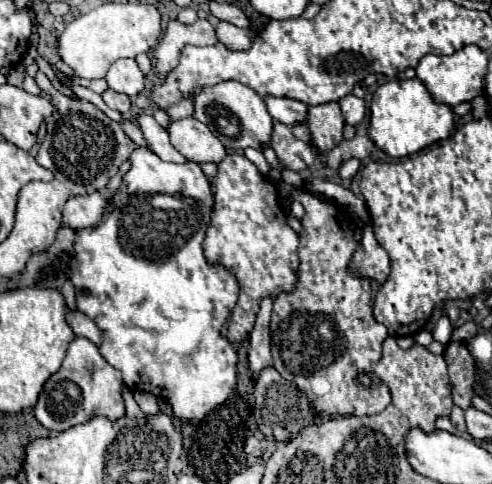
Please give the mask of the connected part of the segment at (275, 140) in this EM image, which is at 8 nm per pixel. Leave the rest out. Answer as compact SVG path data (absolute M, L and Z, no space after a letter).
M278 120L272 126L270 148L276 152L276 156L282 164L282 170L304 172L314 162L314 150L310 148L310 144L296 140L292 136L290 128Z

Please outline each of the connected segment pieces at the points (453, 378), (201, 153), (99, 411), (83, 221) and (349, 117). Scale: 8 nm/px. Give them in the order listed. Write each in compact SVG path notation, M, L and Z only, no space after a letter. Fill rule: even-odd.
M450 342L444 350L444 360L448 364L448 376L452 384L452 400L456 406L466 410L470 406L470 398L474 396L474 360L468 352L466 344Z
M196 118L170 120L168 136L172 146L190 162L220 162L226 156L222 142L210 132L210 128Z
M78 336L70 344L60 370L52 374L44 384L44 390L40 392L40 398L34 406L34 416L44 428L52 432L62 432L94 416L118 420L124 416L124 400L120 392L122 386L124 382L120 372L106 364L106 360L98 352L98 346L92 344L88 338Z
M94 192L90 196L74 196L64 206L62 226L72 228L72 230L90 228L90 226L98 224L98 220L102 218L106 204L108 202L98 192Z
M348 94L348 96L340 98L340 100L338 100L338 104L340 104L340 110L342 110L342 116L344 116L346 124L356 126L356 124L364 118L364 112L366 112L364 100L356 98L354 94Z

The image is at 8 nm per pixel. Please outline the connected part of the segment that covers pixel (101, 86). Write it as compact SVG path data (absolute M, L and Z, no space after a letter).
M70 78L74 84L80 84L80 86L86 86L86 88L90 88L90 90L94 90L96 94L102 94L106 88L108 88L108 84L106 84L106 80L102 78L102 80L84 80L84 78Z

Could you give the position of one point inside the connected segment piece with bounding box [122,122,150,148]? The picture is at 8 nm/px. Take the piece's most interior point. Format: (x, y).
(132, 130)

